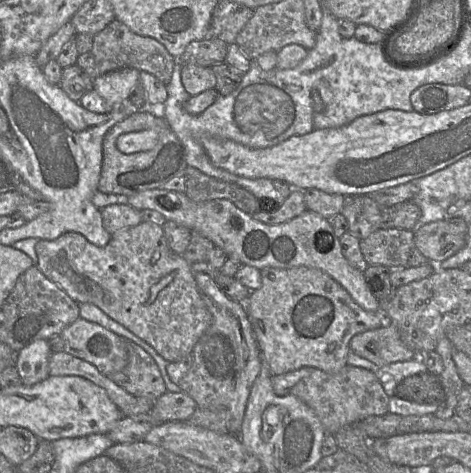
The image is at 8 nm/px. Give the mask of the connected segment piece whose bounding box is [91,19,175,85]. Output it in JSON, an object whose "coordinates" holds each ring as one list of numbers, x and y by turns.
{"coordinates":[[117,19,93,36,91,53,95,59,97,75,104,75,123,68,135,68,154,75,167,85,173,73,175,58,156,39,133,32]]}

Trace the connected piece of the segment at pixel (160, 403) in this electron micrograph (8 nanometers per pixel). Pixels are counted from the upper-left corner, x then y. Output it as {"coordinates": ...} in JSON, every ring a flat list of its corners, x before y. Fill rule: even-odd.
{"coordinates":[[167,391,155,400,149,415,159,423,187,421,196,407,196,402,187,393]]}

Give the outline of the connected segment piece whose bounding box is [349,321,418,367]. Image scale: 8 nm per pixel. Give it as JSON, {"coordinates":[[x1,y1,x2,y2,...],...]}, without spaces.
{"coordinates":[[385,321,385,325,358,333,349,343,350,351,365,358,378,367,390,363,411,360,417,353,401,340,397,328]]}

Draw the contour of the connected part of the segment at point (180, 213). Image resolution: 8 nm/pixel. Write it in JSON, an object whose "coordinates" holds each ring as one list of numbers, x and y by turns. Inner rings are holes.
{"coordinates":[[163,188,145,190,133,194,128,197,128,204,139,211,147,209,155,210,162,214,167,221,176,222,188,228,191,232,199,233,210,240,215,247,222,249,228,258,237,259,242,265,253,266,259,270,264,268,289,269,299,266,320,269,338,282,361,308,372,312,380,311,380,302,369,289,364,273,351,266,344,257,339,237,336,236,330,220,315,212,306,210,287,222,277,225,267,225,238,209,227,199,194,202,185,193]]}

